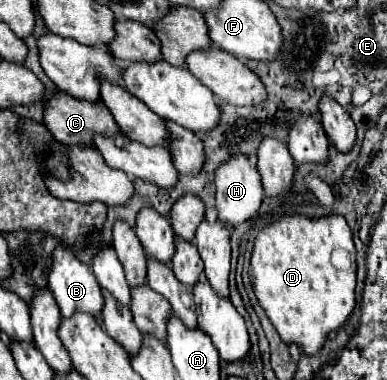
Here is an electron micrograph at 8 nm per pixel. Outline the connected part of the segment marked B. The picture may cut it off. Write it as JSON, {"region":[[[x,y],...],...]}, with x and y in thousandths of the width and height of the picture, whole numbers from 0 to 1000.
{"region":[[[145,655],[140,661],[140,692],[134,692],[129,718],[124,718],[124,755],[140,771],[140,787],[160,818],[160,834],[186,834],[191,824],[227,824],[248,845],[258,845],[264,813],[269,813],[264,761],[243,729],[238,708],[227,697],[207,692],[186,671],[186,661],[176,661],[176,655]]]}

